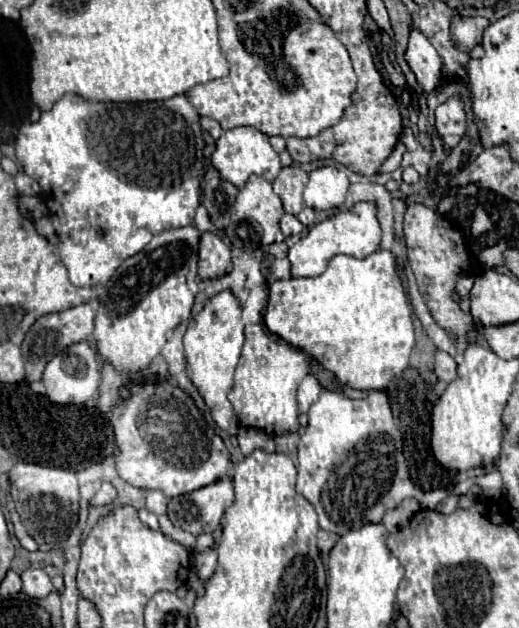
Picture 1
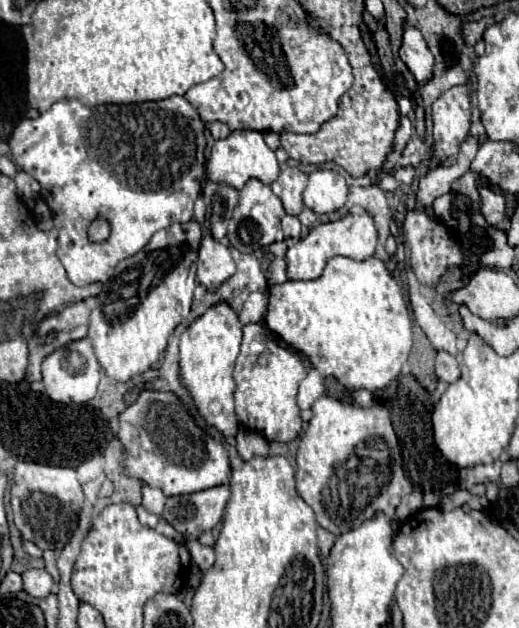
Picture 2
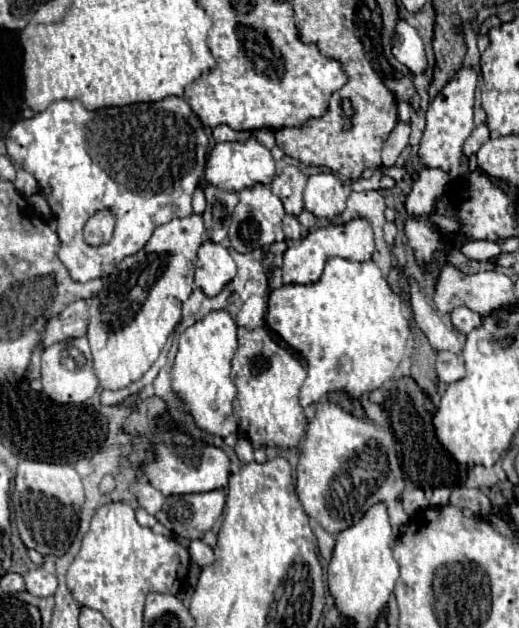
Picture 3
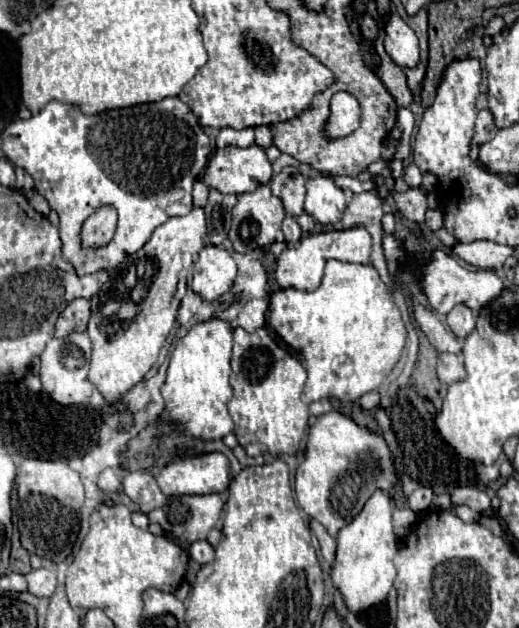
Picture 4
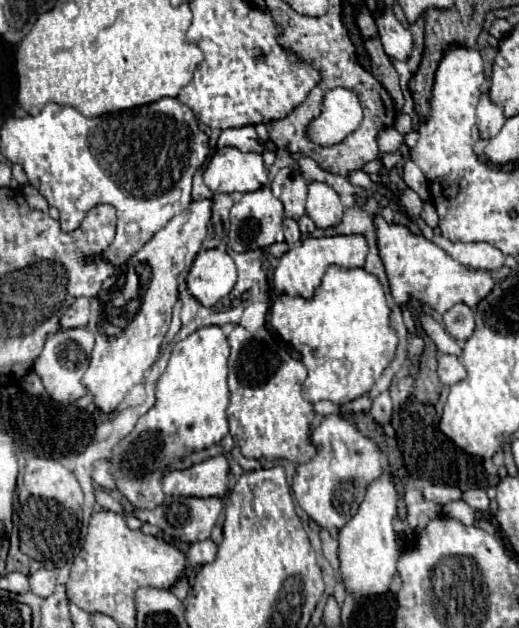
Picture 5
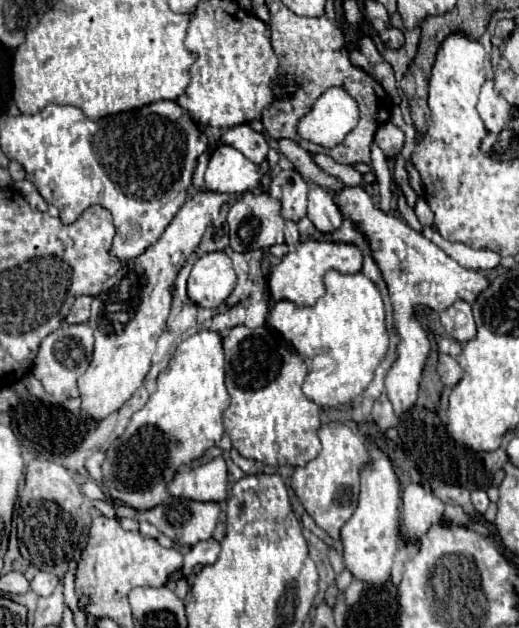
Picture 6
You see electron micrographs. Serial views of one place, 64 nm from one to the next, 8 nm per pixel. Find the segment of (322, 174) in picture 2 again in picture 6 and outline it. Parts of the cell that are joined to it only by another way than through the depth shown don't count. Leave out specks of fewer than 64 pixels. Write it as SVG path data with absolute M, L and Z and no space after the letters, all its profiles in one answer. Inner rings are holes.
M312 186L308 192L308 218L320 232L332 232L342 222L342 210L328 188Z

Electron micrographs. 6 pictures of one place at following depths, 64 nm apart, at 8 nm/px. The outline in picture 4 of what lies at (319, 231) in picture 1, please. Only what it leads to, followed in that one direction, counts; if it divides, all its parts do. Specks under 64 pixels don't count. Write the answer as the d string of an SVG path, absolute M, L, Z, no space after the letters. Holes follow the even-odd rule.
M354 226L348 230L328 230L310 234L304 240L300 240L296 246L286 248L278 258L276 268L276 280L280 288L300 288L300 290L314 290L320 286L324 264L330 258L342 260L342 262L356 262L356 264L368 264L372 250L372 236L362 226Z

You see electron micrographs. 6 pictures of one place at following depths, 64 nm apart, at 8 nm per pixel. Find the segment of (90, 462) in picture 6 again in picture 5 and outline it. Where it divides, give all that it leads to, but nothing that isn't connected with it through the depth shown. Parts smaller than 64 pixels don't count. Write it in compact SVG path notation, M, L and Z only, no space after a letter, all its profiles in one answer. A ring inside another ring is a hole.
M96 462L94 464L94 482L104 490L116 490L116 480L112 478L112 472L108 470L108 462Z

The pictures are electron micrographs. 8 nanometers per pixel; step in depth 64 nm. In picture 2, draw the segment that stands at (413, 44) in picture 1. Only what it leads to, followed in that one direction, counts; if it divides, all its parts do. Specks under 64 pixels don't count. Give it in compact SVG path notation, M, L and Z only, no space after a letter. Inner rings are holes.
M412 26L404 28L404 42L400 48L400 58L410 68L418 84L424 84L432 78L434 54L428 50L428 44L424 42L420 30Z

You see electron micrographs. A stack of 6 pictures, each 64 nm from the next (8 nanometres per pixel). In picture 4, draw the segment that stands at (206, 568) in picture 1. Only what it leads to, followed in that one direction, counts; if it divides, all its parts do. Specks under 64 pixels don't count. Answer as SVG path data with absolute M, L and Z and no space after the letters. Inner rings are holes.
M198 540L198 542L192 542L190 548L188 548L188 554L194 562L198 564L208 564L214 560L214 548L206 542L206 540Z

